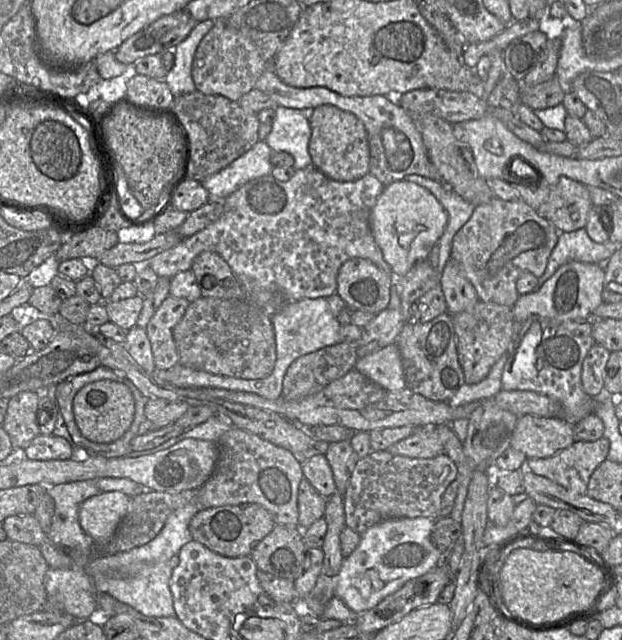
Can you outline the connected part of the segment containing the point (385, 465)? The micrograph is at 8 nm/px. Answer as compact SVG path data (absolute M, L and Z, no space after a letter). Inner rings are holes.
M371 451L358 459L343 495L346 526L361 535L371 526L389 519L437 519L442 496L457 475L458 468L446 453L433 458L410 458L388 451Z

